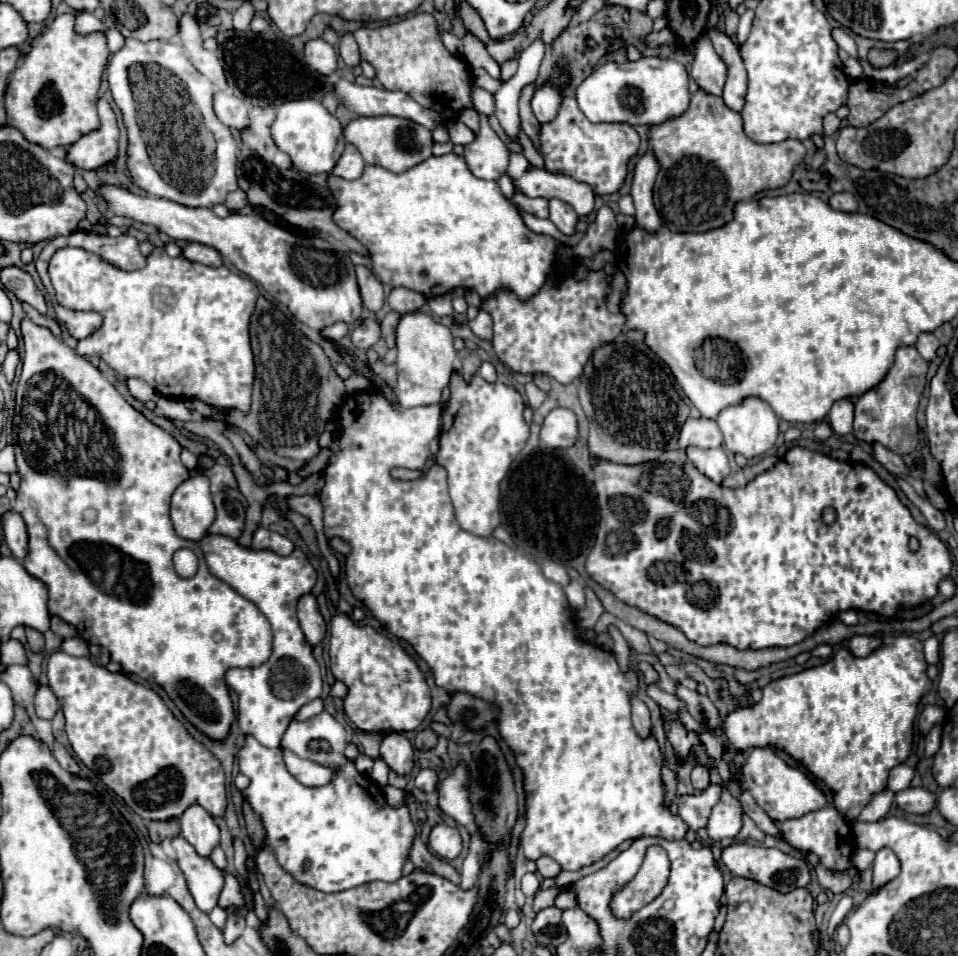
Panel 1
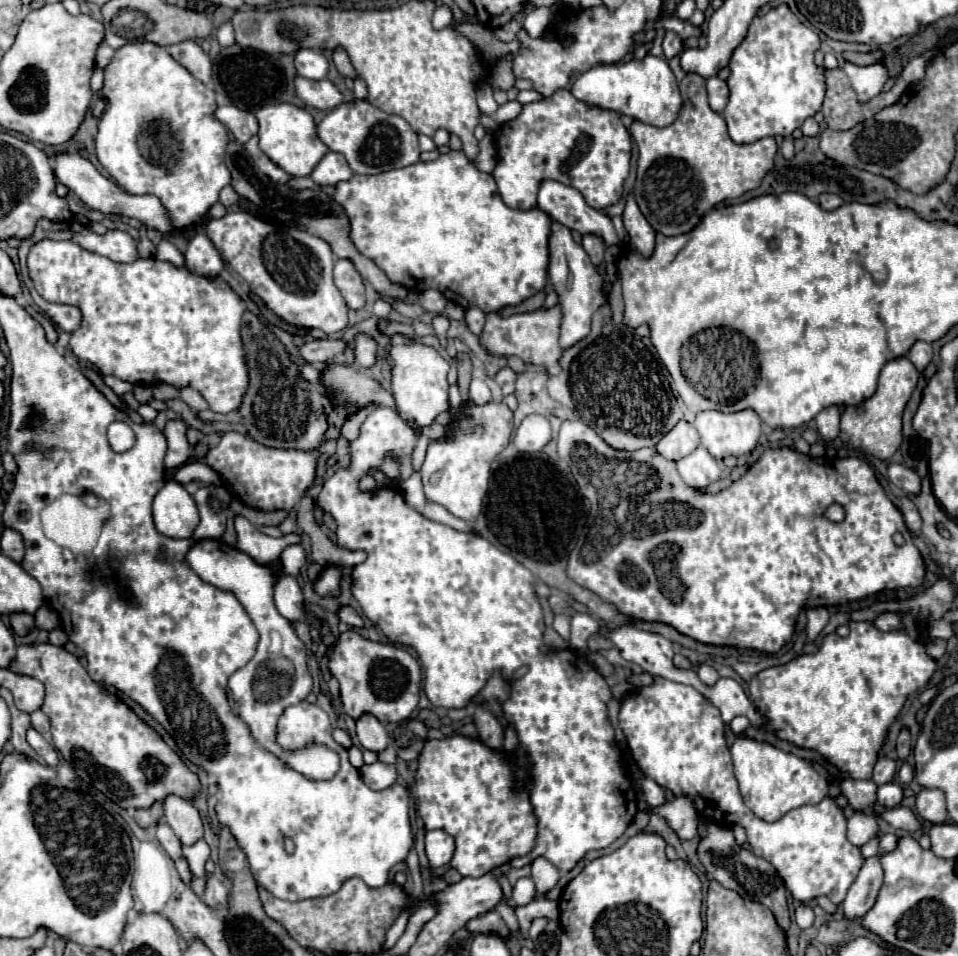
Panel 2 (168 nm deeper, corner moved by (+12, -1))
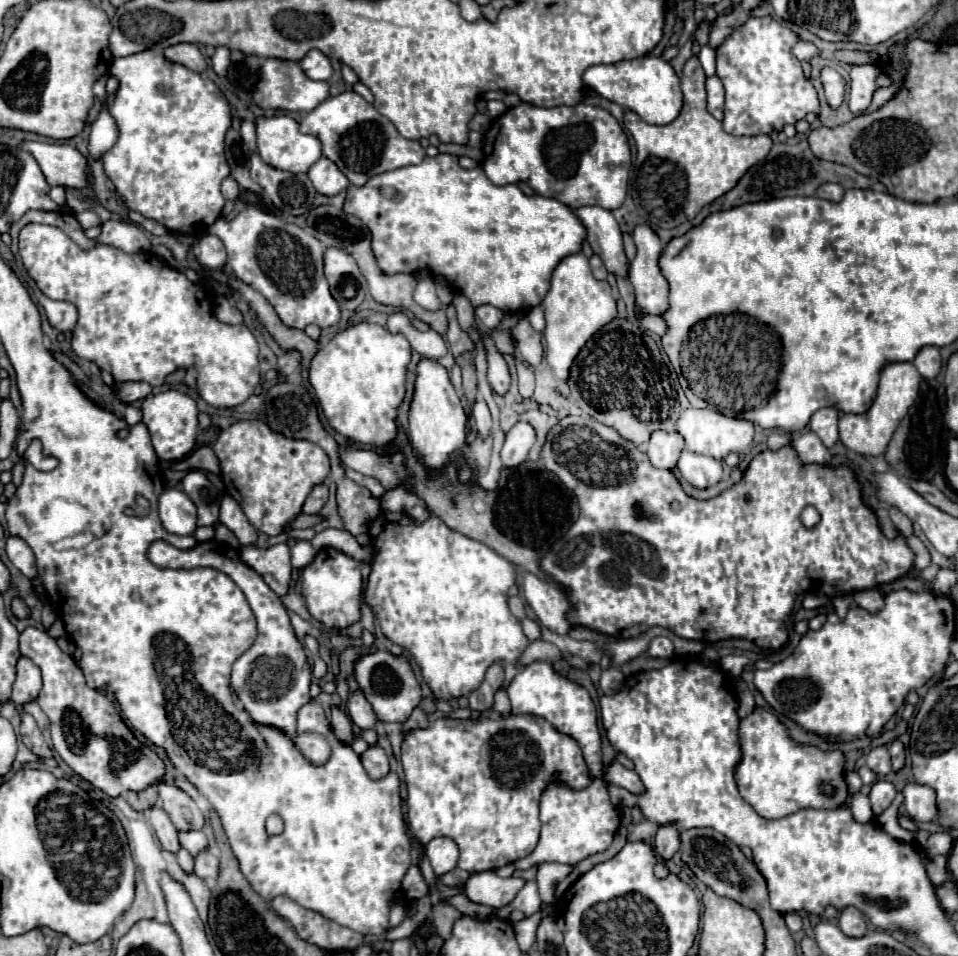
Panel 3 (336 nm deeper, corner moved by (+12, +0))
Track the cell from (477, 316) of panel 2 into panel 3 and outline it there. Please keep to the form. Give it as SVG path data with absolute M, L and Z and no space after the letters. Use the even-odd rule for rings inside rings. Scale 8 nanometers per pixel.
M480 305L480 307L476 307L476 317L478 317L488 329L494 329L494 327L500 323L500 319L502 319L502 311L496 309L496 307L492 307L492 305Z

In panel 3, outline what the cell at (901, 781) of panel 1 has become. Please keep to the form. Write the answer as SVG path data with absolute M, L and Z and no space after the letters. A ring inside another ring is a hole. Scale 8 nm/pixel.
M882 745L882 747L874 747L870 753L868 753L868 759L866 759L866 765L878 775L878 777L884 777L892 771L892 763L890 763L890 753L888 749Z

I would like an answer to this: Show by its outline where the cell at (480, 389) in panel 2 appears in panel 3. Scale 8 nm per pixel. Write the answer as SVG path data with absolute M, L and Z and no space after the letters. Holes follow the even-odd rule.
M478 397L478 399L474 401L472 417L474 417L474 421L476 421L478 433L480 433L482 437L486 437L486 435L488 435L488 431L490 431L490 427L492 427L492 419L490 419L490 409L488 409L488 405L486 405L486 401L484 401L484 399L480 399L480 397Z

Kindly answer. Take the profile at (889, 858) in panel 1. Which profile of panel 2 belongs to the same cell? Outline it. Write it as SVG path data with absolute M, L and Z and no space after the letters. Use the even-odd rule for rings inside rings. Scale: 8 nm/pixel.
M866 858L856 882L852 884L852 888L848 890L848 896L842 902L842 910L844 916L848 920L858 920L862 918L876 902L878 890L882 886L882 866L880 866L880 858Z

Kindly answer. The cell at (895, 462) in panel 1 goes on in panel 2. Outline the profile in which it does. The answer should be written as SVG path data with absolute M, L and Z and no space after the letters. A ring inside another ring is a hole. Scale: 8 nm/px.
M888 464L888 478L892 484L902 488L906 494L920 494L922 480L914 470L902 464Z

